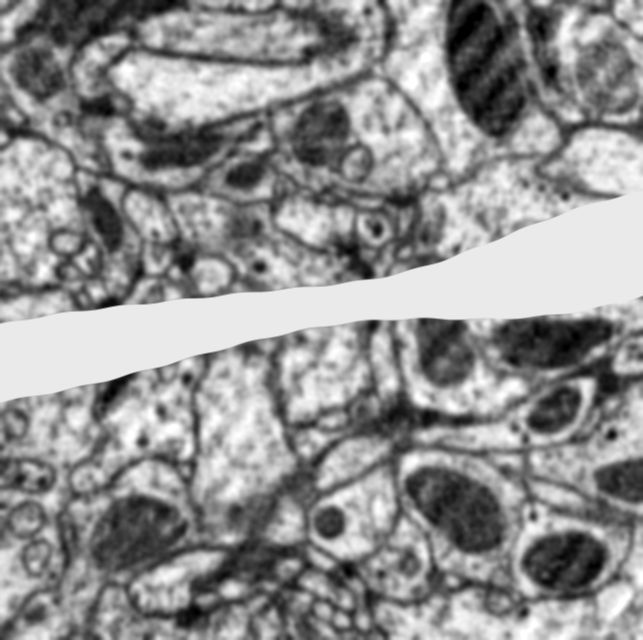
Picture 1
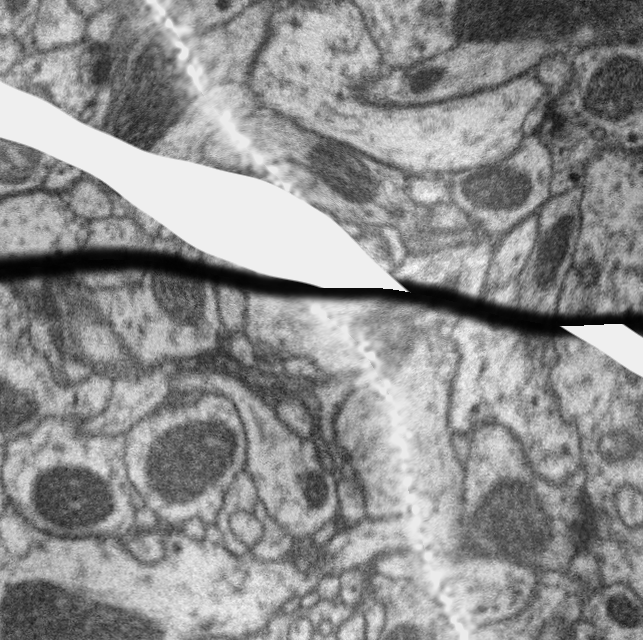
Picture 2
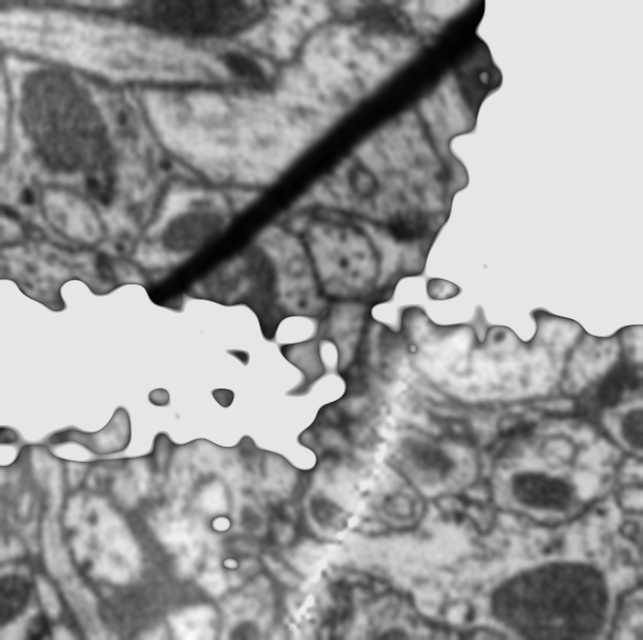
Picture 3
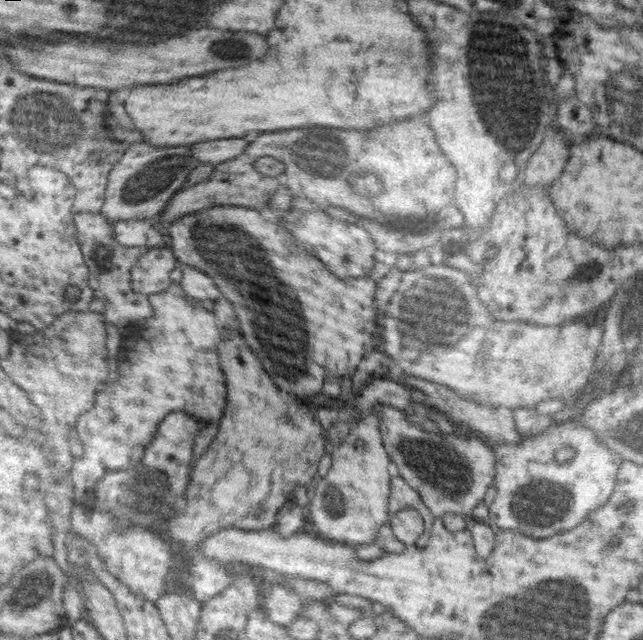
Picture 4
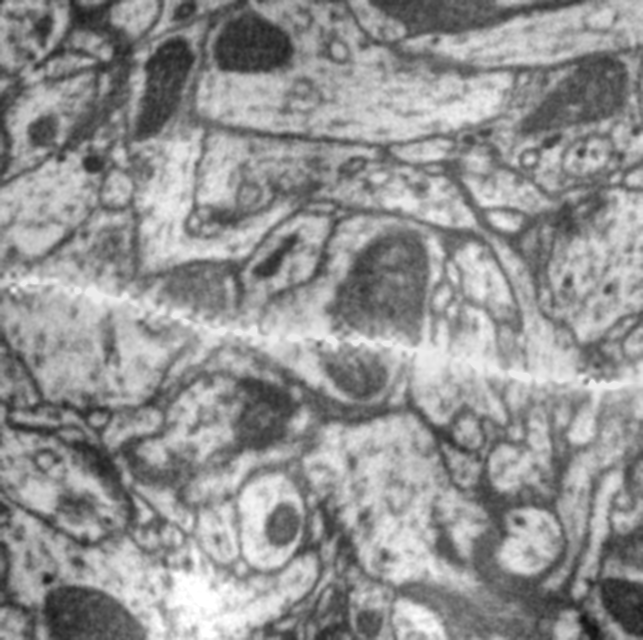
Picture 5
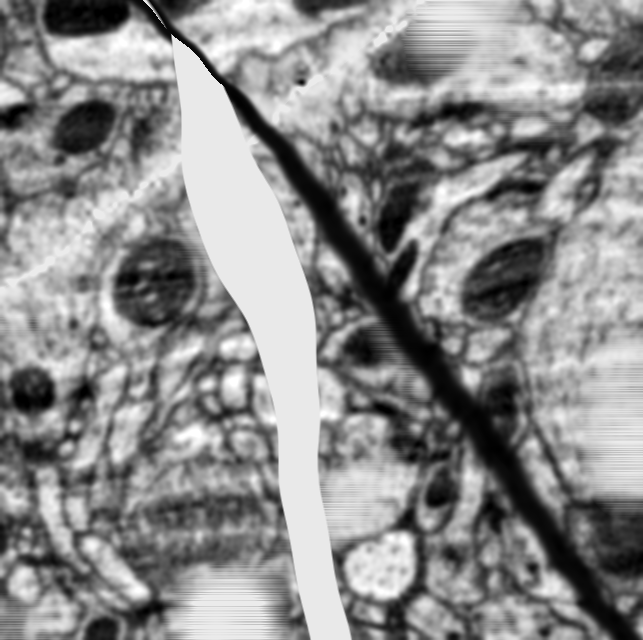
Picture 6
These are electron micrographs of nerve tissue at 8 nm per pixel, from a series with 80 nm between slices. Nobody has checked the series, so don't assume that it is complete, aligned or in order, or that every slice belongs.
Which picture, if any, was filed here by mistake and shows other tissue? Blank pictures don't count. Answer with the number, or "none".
6

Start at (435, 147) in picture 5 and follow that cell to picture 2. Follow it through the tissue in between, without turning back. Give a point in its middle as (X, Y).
(428, 192)

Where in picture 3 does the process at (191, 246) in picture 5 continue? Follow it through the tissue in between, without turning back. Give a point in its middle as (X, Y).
(484, 57)

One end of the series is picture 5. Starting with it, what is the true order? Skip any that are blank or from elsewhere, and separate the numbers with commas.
5, 3, 4, 2, 1

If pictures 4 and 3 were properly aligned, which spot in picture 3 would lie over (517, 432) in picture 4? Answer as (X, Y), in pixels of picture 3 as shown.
(504, 426)

